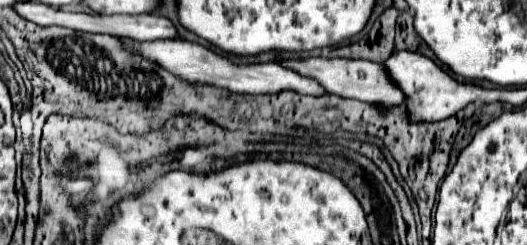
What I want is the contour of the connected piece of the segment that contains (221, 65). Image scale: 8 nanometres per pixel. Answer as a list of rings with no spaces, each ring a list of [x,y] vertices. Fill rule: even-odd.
[[[122,38],[122,42],[126,42],[126,46],[130,50],[134,50],[136,54],[142,54],[144,58],[152,58],[162,68],[170,70],[172,74],[176,74],[188,82],[216,84],[216,86],[228,88],[232,92],[246,92],[246,94],[276,94],[282,90],[294,90],[298,94],[312,94],[312,96],[326,94],[326,90],[312,78],[304,78],[292,70],[278,66],[278,64],[272,64],[272,62],[268,62],[268,64],[236,64],[228,56],[218,54],[196,42],[186,42],[186,40],[134,42],[134,40],[126,40],[126,38]]]

